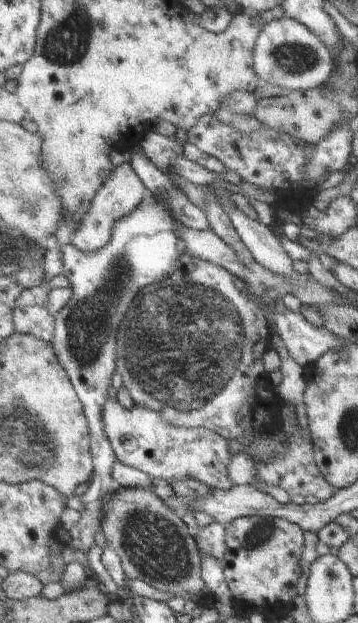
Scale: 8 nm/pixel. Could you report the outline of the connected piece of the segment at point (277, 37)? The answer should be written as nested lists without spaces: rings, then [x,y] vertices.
[[[283,16],[270,21],[259,34],[254,47],[254,69],[262,83],[296,92],[324,86],[331,79],[335,67],[328,47],[310,28]]]

